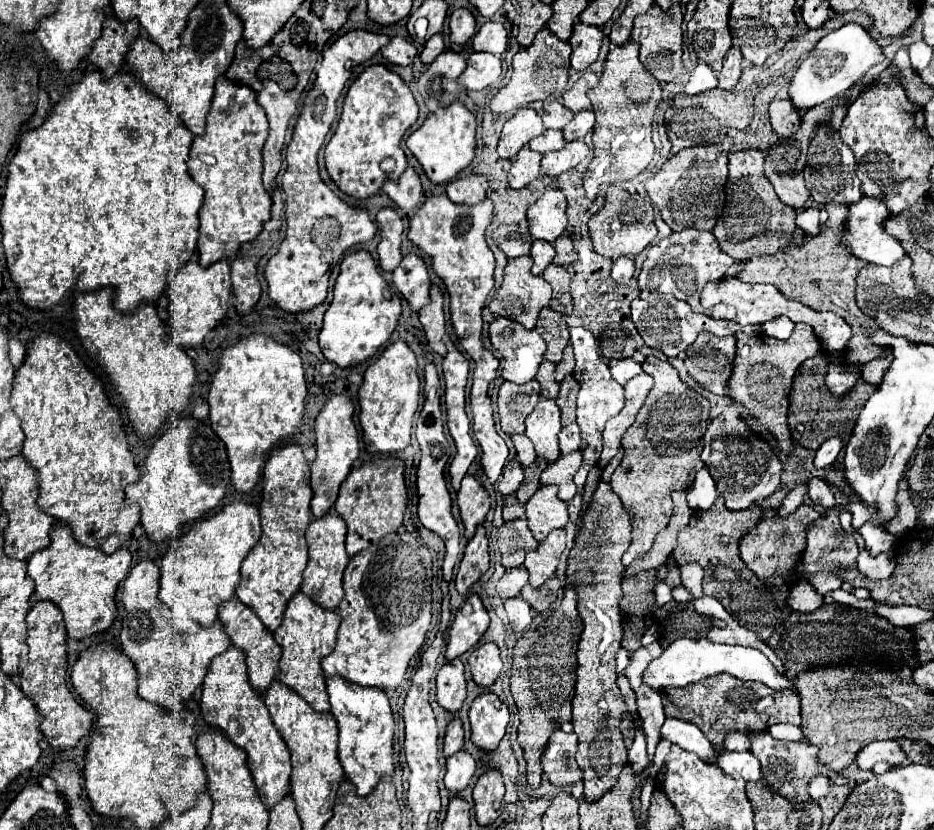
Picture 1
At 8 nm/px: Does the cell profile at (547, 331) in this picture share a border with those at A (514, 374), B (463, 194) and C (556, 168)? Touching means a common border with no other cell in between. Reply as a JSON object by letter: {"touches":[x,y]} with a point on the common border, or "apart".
{"A":{"touches":[543,340]},"B":"apart","C":"apart"}

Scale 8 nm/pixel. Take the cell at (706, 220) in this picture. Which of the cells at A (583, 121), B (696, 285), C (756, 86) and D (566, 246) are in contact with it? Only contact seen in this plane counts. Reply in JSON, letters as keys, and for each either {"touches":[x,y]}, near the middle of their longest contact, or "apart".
{"A":"apart","B":{"touches":[692,228]},"C":{"touches":[688,147]},"D":"apart"}

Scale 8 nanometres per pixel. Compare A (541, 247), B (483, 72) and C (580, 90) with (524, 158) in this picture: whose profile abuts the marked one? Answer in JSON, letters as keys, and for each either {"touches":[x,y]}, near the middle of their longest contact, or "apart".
{"A":"apart","B":"apart","C":"apart"}

